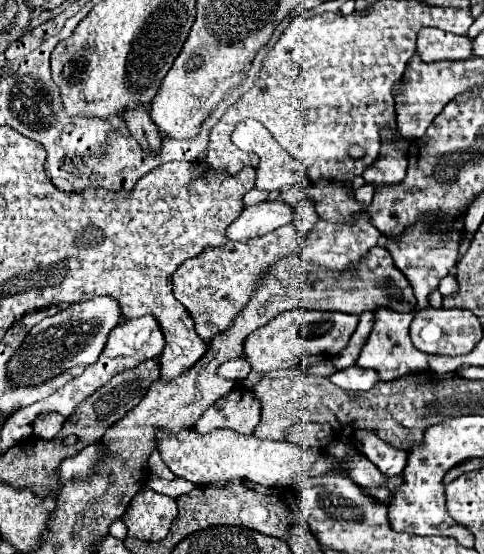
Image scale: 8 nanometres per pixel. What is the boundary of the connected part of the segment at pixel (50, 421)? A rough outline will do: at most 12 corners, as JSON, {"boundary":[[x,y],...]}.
{"boundary":[[39,415],[33,425],[35,437],[53,439],[61,431],[63,417]]}

